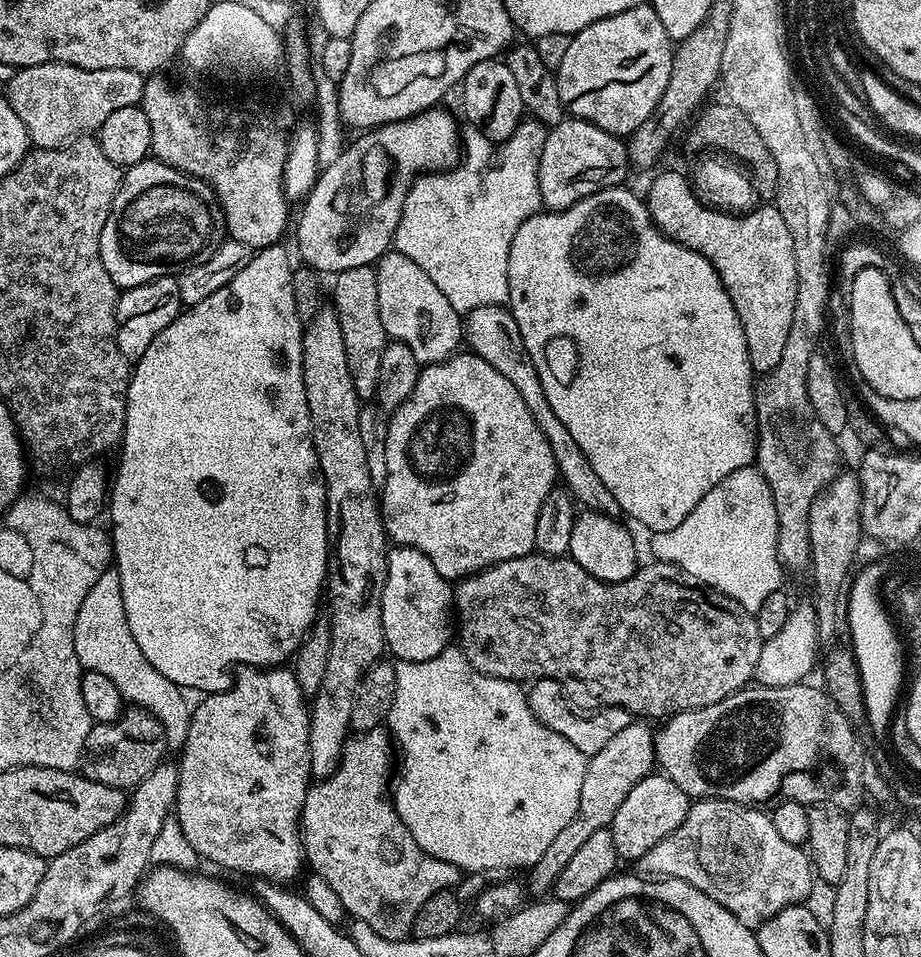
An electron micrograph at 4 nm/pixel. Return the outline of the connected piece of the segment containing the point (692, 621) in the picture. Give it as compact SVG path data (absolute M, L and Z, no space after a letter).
M529 554L522 558L510 558L506 562L491 564L482 572L473 572L463 577L454 588L454 616L458 621L458 647L464 657L478 670L487 676L514 680L517 682L535 682L537 680L556 680L573 705L584 710L598 708L625 708L640 718L660 716L667 718L679 712L692 712L695 708L705 708L714 702L722 702L727 696L734 695L753 679L758 664L758 654L762 654L763 638L758 634L758 622L753 613L747 612L734 598L705 588L697 584L690 574L686 574L673 564L651 562L637 567L635 574L622 582L608 584L605 580L594 578L578 566L568 556L542 556Z

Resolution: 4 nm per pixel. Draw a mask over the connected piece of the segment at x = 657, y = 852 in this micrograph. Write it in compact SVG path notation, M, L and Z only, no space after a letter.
M719 798L697 799L695 802L689 803L686 818L678 826L678 830L674 830L672 834L666 838L662 838L662 842L658 842L658 846L654 846L649 852L642 854L642 858L638 862L639 871L652 878L685 880L690 886L702 890L702 894L714 898L714 902L718 902L723 908L730 910L730 914L734 914L734 918L738 918L738 922L742 922L747 928L755 930L760 925L765 924L774 914L778 914L782 909L789 908L792 904L803 905L807 901L804 899L812 892L812 880L814 881L814 869L810 863L810 857L807 851L801 845L785 842L779 836L778 830L774 830L774 822L772 821L771 815L767 811L759 811L762 810L756 806L735 804L729 800L721 800Z

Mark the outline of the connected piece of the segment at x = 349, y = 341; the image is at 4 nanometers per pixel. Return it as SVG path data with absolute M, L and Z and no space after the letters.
M371 264L366 266L354 266L350 270L342 270L335 273L332 284L331 307L336 310L338 326L342 328L342 346L346 348L346 366L350 370L350 382L354 382L354 390L361 401L368 402L376 395L378 386L378 365L382 359L382 350L390 342L390 338L384 332L382 318L378 314L378 278L376 269Z

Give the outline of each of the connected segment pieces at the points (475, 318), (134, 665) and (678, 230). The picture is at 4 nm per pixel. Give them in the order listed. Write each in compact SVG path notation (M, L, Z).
M491 304L482 306L478 310L470 310L463 317L462 323L464 325L463 339L466 341L467 347L475 355L490 362L490 366L494 366L494 370L498 370L498 374L502 374L502 378L506 378L510 382L510 386L514 386L514 390L518 390L518 394L522 394L522 402L526 402L526 410L530 410L534 422L538 422L542 434L546 434L546 442L550 442L556 471L563 487L567 488L568 495L577 505L584 504L580 506L587 511L601 512L602 515L613 518L619 517L621 511L614 494L610 494L610 490L606 490L602 478L598 478L594 466L590 466L590 458L586 458L586 454L582 454L582 446L578 446L578 442L574 442L570 430L566 430L566 426L562 426L562 422L558 422L558 416L554 414L554 410L550 410L550 402L546 402L544 387L534 370L528 351L524 348L522 338L518 334L518 324L514 322L507 307Z
M114 568L103 572L79 607L74 622L74 650L85 671L105 675L118 688L125 703L147 708L148 712L159 718L165 747L169 751L178 752L183 748L193 707L191 703L188 704L183 689L150 665L138 648L122 603L121 579Z
M664 172L653 178L646 195L652 223L662 235L702 254L702 258L714 266L742 322L753 373L774 370L782 359L790 322L794 322L794 238L790 238L786 222L774 206L755 207L743 214L719 211L701 202L689 184L689 177L680 172Z

